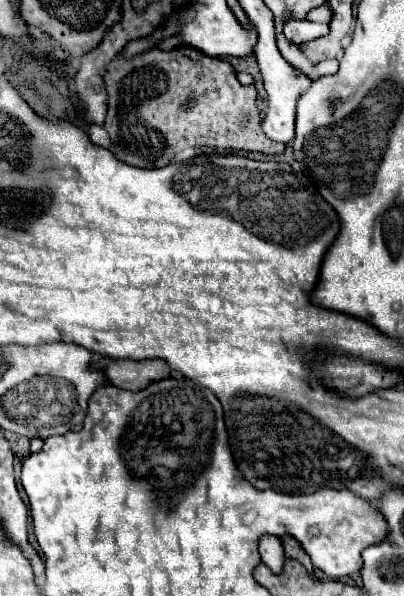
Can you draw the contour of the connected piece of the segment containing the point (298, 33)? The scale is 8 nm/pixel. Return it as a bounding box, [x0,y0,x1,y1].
[285,21,327,45]

